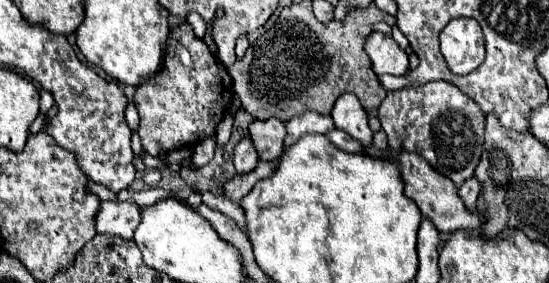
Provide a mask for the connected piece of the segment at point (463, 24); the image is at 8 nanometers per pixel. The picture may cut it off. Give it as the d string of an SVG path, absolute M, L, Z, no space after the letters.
M472 18L453 19L440 33L440 52L453 74L473 72L485 59L485 41L477 23Z

